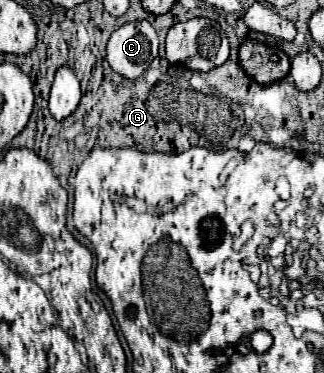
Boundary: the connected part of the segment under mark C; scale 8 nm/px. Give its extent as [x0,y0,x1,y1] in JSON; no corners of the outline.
[106,20,158,78]

